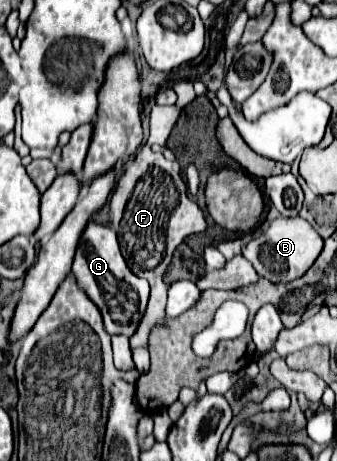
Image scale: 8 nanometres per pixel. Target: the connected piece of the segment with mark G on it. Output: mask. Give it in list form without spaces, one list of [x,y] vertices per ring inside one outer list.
[[[93,221],[87,225],[87,231],[83,233],[83,243],[79,243],[79,251],[75,253],[73,275],[77,279],[77,285],[85,291],[85,295],[99,307],[109,335],[131,337],[137,331],[139,321],[147,309],[151,287],[149,287],[147,279],[137,277],[129,269],[129,265],[121,253],[115,231],[111,231],[105,225],[93,223]]]

